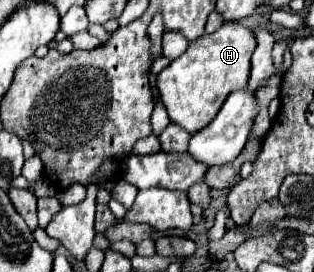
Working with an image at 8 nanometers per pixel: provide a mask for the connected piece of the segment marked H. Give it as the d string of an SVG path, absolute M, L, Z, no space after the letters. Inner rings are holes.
M225 22L213 34L203 34L201 38L193 40L185 54L173 60L157 76L157 90L171 122L183 126L189 134L205 128L205 124L217 116L229 92L247 86L255 44L253 30L241 26L239 22Z

